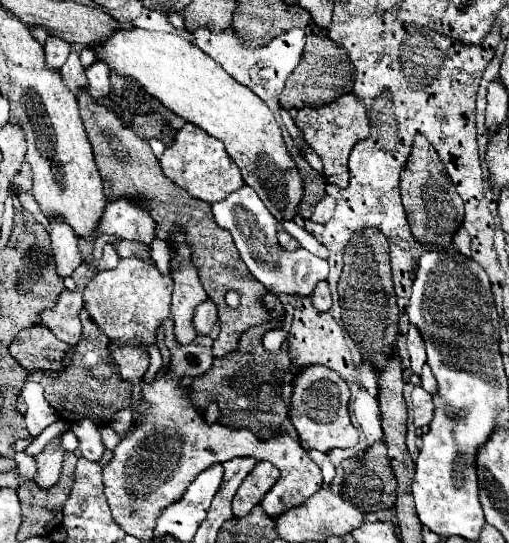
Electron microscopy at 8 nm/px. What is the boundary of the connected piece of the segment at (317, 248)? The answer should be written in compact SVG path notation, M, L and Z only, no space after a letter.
M283 221L283 229L287 231L287 233L291 233L297 241L299 241L299 245L303 247L303 249L307 249L307 251L311 251L313 255L317 255L317 257L323 257L323 259L327 259L327 249L311 235L311 233L307 233L305 229L301 229L301 227L297 227L293 221Z

